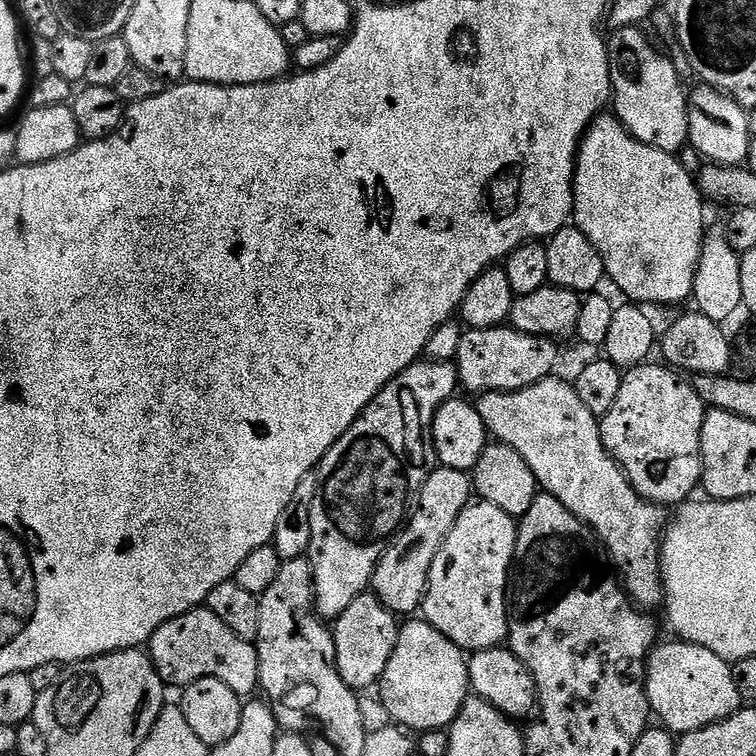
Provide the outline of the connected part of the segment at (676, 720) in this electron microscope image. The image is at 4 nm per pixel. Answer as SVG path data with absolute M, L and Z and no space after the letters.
M657 643L648 653L648 673L644 689L648 692L648 706L661 725L673 734L702 730L722 722L740 711L742 701L738 686L734 686L732 664L718 658L714 650L697 644Z

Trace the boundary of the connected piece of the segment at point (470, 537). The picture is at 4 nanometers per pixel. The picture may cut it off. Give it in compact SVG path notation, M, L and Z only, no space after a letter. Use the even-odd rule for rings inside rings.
M479 498L473 499L462 510L462 514L458 514L458 522L454 522L450 534L442 542L442 546L434 558L434 566L430 566L428 588L424 591L424 603L422 605L423 619L427 620L429 624L433 624L442 634L446 634L446 638L450 638L450 642L454 642L459 648L464 649L465 653L471 654L481 652L487 648L498 648L508 639L508 571L512 568L512 559L514 558L514 550L516 549L517 527L518 524L514 517L502 510L498 510L498 506L494 506L490 502Z

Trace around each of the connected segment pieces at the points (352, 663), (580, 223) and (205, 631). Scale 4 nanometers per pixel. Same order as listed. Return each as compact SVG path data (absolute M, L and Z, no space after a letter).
M365 594L354 598L350 606L341 616L336 617L332 628L332 637L336 647L336 665L338 674L342 674L342 682L353 690L368 690L379 685L382 674L386 670L386 662L390 662L390 654L394 654L394 646L398 642L400 624L397 613L392 612L374 594Z
M601 114L592 121L588 131L584 134L584 139L580 141L580 150L576 153L576 173L572 179L572 197L574 198L572 215L575 227L580 228L582 234L586 234L586 238L590 238L590 242L594 242L594 250L598 250L598 254L602 254L605 277L616 283L616 288L624 295L623 299L625 301L637 306L680 304L684 299L688 300L692 296L706 227L706 219L704 220L706 201L700 195L700 189L694 176L683 169L679 159L673 153L663 152L654 146L646 146L642 142L638 142L625 130L623 124L616 119L615 115Z
M206 606L191 608L186 614L158 626L146 651L165 685L172 687L173 684L177 690L202 678L218 678L218 682L226 682L226 686L242 698L251 697L260 687L255 643L238 638L238 634L234 634L234 630Z

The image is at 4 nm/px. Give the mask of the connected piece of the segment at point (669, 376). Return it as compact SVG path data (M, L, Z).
M645 362L624 372L614 407L600 420L600 437L643 500L680 506L702 484L700 439L706 405L679 371L660 362L652 363Z

